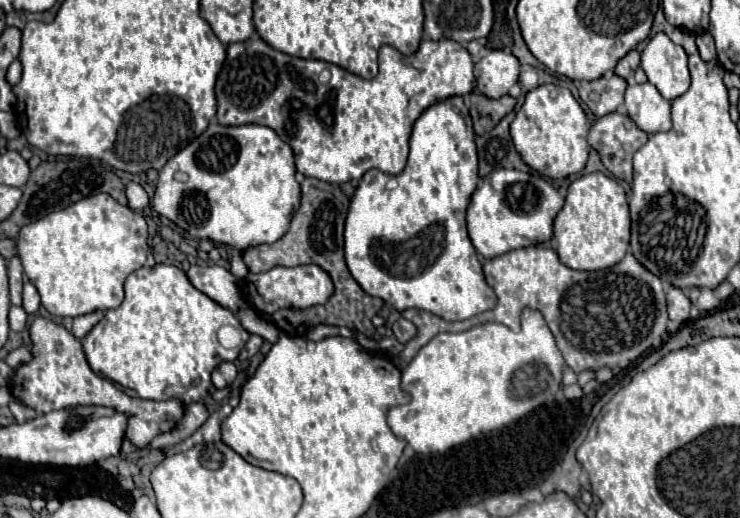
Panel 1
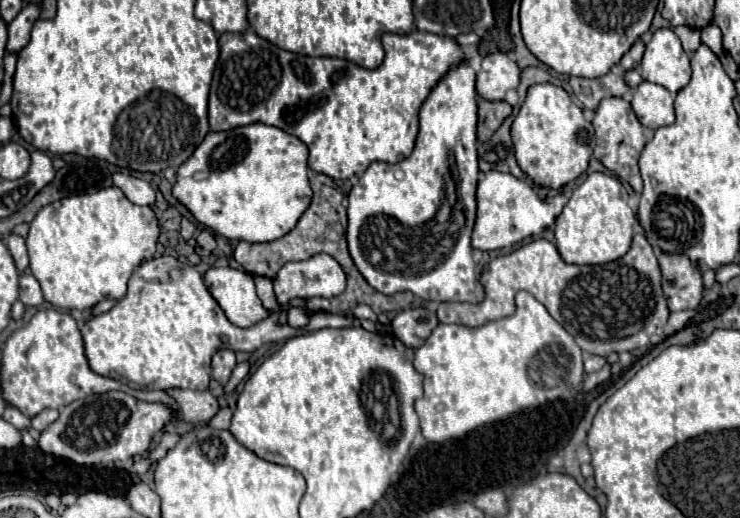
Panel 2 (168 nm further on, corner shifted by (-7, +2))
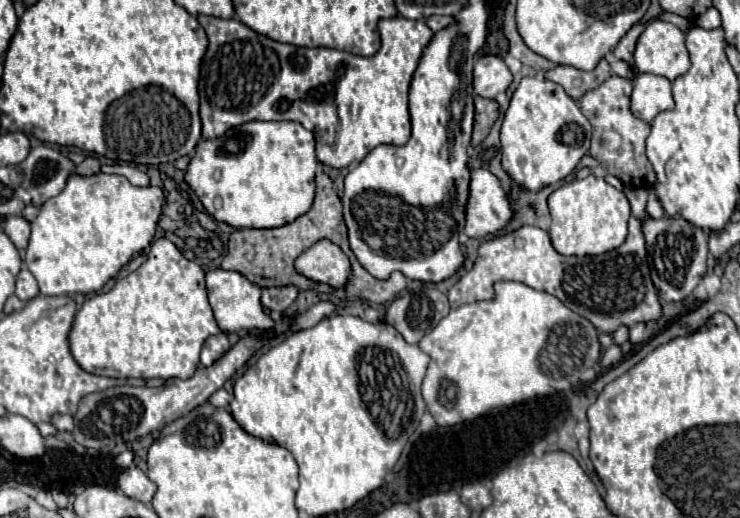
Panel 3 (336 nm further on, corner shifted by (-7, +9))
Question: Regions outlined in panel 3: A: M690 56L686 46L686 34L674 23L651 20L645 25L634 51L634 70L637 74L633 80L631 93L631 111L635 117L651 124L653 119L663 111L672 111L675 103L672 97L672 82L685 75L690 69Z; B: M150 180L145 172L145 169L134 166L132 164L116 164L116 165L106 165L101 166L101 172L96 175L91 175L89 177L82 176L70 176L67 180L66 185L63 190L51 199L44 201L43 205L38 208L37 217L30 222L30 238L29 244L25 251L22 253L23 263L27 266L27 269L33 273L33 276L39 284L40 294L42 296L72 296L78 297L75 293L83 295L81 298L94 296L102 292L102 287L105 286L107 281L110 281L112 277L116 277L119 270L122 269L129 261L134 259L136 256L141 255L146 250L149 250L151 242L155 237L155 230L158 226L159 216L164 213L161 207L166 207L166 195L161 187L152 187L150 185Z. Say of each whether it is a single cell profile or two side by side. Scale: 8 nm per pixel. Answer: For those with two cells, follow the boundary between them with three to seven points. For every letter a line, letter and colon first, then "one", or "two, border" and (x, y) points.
A: two, border (637, 73), (640, 71), (659, 74), (671, 82)
B: two, border (101, 172), (124, 176), (134, 186), (148, 186)

